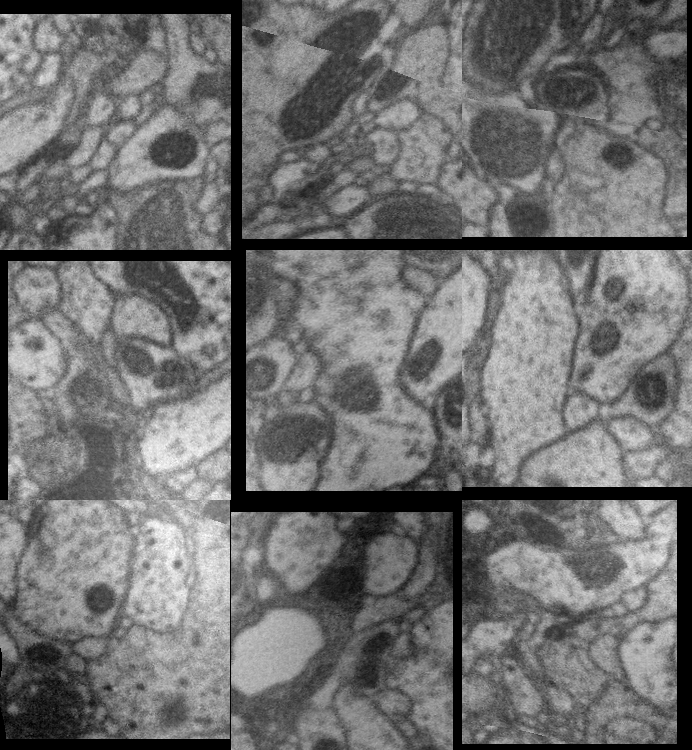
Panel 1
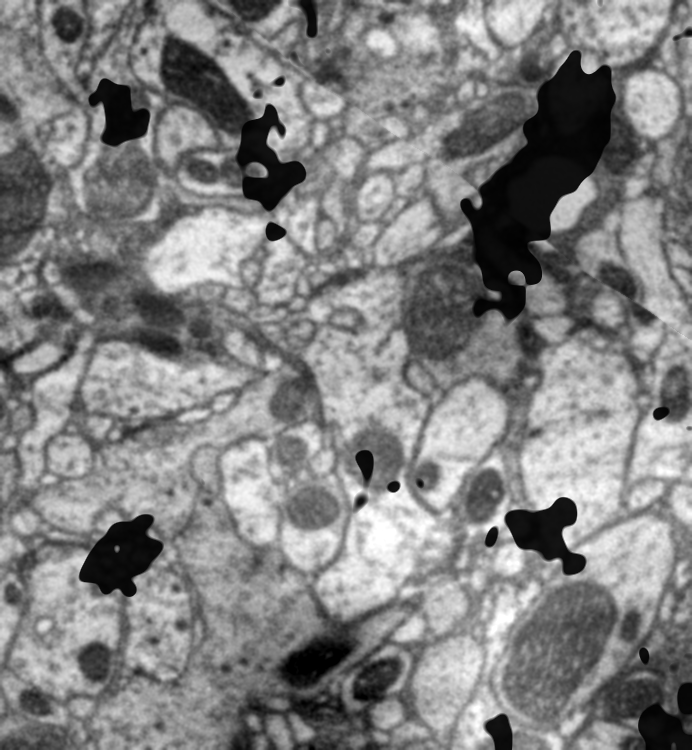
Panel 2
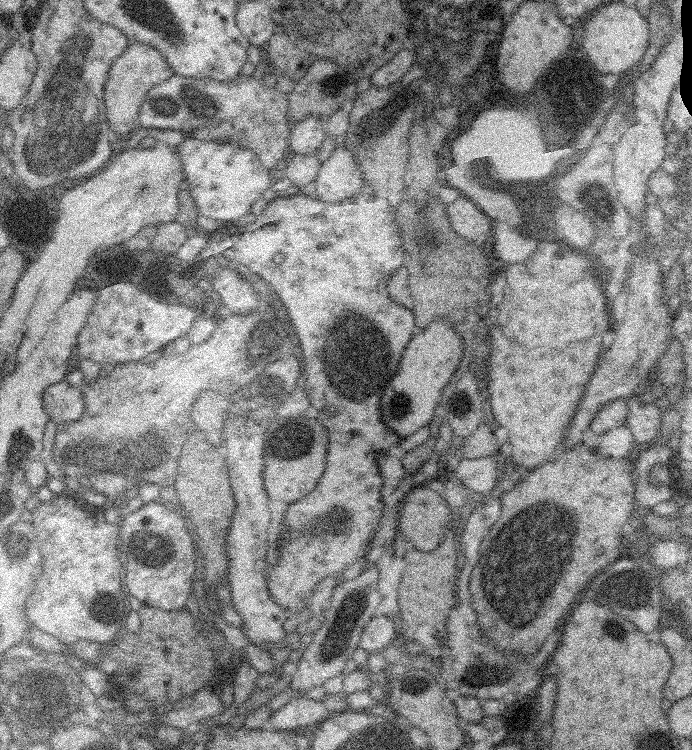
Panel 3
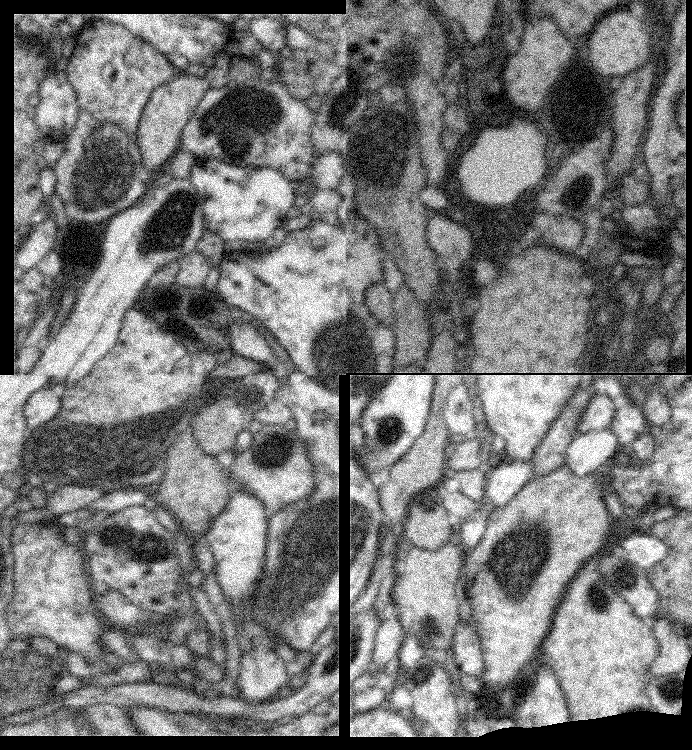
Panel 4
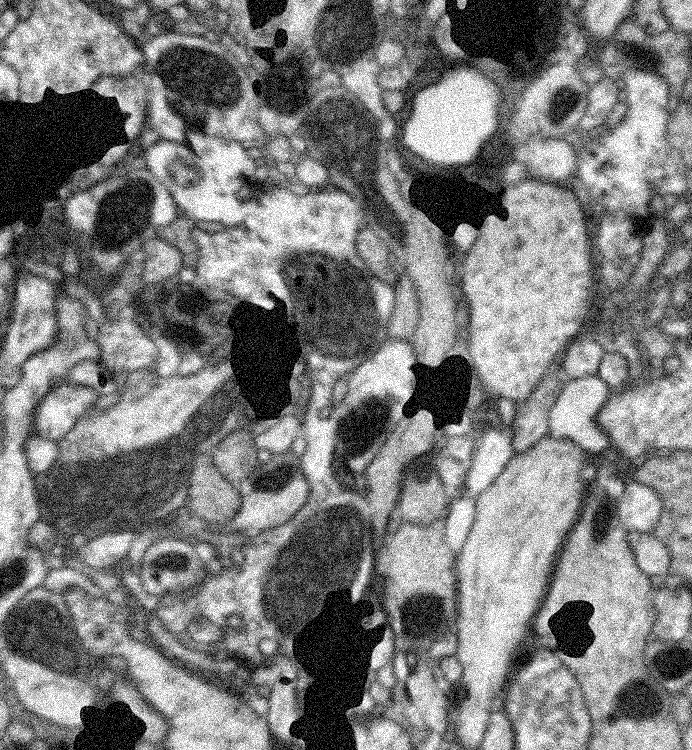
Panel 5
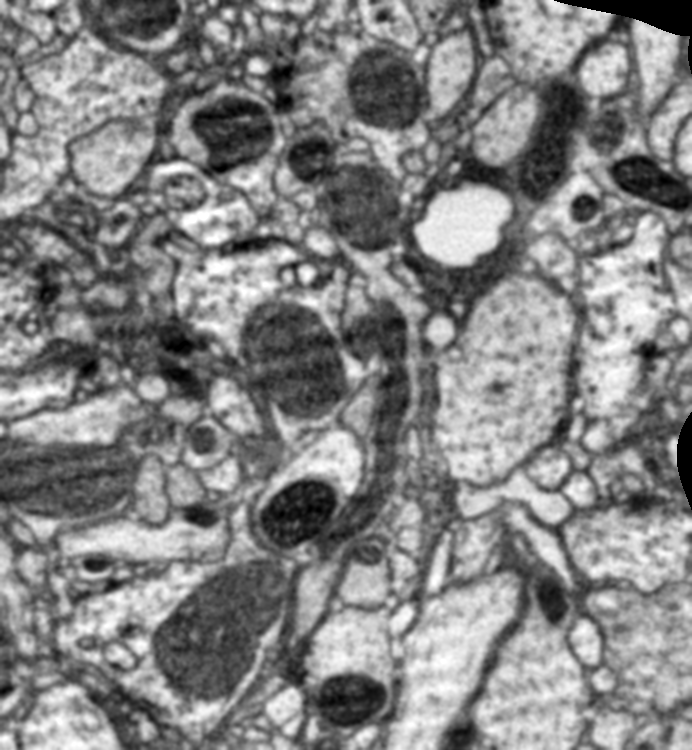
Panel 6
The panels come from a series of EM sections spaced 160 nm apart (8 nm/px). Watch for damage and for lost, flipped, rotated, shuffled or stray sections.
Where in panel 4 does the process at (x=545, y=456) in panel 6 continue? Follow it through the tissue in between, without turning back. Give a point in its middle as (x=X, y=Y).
(x=598, y=416)

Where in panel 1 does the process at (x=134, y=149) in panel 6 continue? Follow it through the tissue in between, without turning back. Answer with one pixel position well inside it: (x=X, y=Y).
(x=131, y=316)

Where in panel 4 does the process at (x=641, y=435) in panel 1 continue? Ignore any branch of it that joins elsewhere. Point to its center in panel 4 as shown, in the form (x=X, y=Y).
(x=630, y=423)

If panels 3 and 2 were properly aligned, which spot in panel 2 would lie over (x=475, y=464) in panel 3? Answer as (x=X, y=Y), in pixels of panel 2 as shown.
(x=498, y=555)

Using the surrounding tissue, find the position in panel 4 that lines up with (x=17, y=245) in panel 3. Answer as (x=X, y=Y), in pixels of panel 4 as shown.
(x=72, y=269)

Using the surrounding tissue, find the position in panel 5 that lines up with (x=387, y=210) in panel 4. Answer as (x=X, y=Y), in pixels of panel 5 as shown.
(x=361, y=174)

